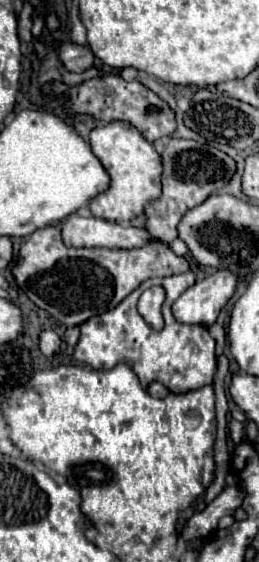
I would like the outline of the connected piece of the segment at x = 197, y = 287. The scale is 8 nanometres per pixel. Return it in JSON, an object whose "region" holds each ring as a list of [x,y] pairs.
{"region":[[[218,269],[182,293],[174,303],[174,317],[186,323],[212,325],[222,307],[234,295],[236,287],[238,275],[230,269]]]}

